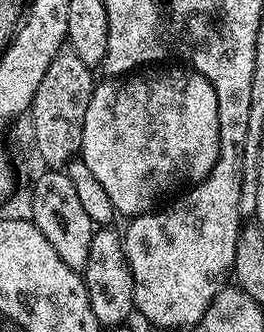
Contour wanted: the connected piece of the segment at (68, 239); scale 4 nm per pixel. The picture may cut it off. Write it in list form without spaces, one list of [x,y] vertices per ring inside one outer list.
[[[49,168],[44,171],[33,182],[33,214],[31,220],[39,228],[39,232],[43,232],[43,236],[47,236],[47,244],[51,244],[51,248],[55,248],[55,252],[59,255],[59,260],[63,260],[63,264],[67,264],[67,268],[81,272],[87,264],[87,252],[91,249],[91,236],[95,229],[91,216],[87,216],[87,211],[83,209],[79,201],[79,195],[75,193],[75,187],[72,186],[71,180],[60,169]]]

